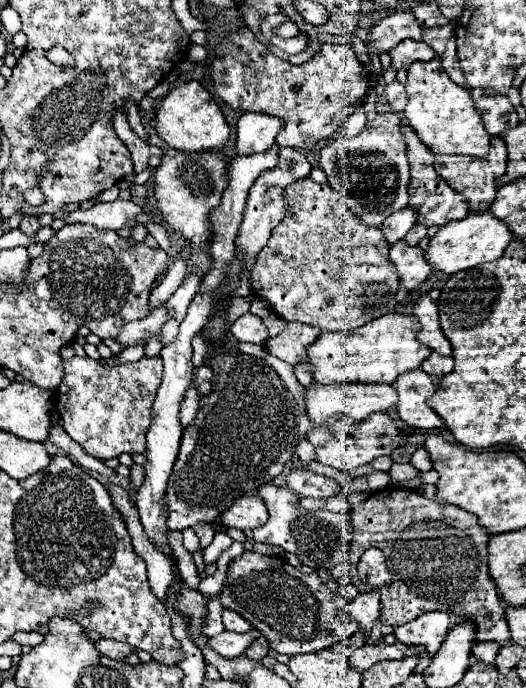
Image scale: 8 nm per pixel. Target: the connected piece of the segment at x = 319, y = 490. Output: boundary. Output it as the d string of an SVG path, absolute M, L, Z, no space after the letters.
M292 468L286 480L286 486L298 494L298 496L308 496L308 498L330 498L338 494L340 486L334 478L326 478L320 474L314 474L304 468Z

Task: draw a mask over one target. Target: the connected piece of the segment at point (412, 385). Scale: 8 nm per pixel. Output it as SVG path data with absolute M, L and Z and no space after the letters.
M422 368L400 374L396 380L396 388L400 396L396 410L410 428L428 432L442 430L444 422L440 422L440 416L432 412L432 408L426 404L436 388L432 378Z

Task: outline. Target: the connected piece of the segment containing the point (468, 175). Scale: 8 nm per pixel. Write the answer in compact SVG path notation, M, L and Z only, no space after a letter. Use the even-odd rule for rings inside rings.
M494 136L492 144L490 144L490 154L486 158L436 156L434 168L440 174L440 178L444 178L456 192L464 194L470 212L486 212L490 208L494 196L496 196L496 178L504 176L506 162L508 162L508 156L506 156L506 148L504 148L504 140Z

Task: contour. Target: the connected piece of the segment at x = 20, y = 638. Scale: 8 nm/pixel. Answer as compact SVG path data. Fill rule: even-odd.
M22 632L22 634L16 634L16 636L12 636L12 640L14 642L18 642L20 646L30 646L30 648L34 648L34 646L38 646L40 642L42 642L42 634L38 634L38 632Z

